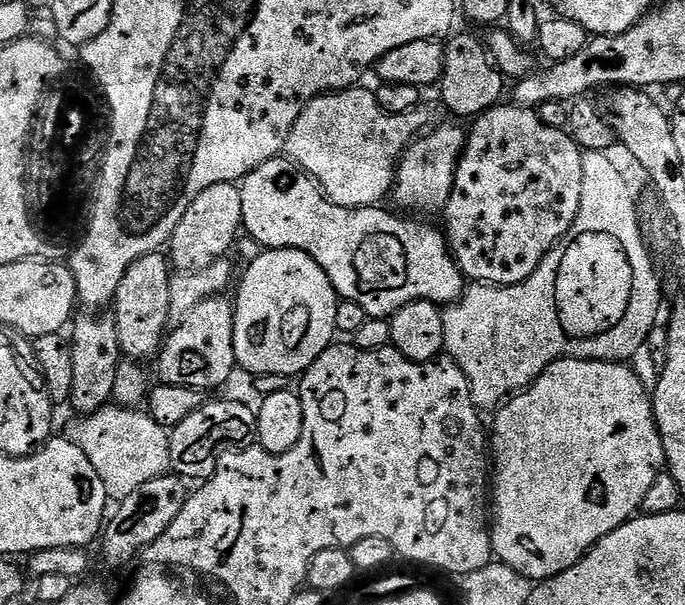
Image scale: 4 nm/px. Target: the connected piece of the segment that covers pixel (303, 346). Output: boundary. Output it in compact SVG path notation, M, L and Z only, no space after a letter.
M269 248L259 253L248 264L240 289L234 295L234 354L241 369L257 376L299 377L337 339L336 309L338 297L328 275L310 258L310 254L299 252L297 248Z

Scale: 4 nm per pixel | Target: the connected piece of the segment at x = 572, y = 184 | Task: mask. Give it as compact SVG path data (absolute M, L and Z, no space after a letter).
M515 102L497 104L489 112L483 112L481 116L475 117L473 124L476 125L473 126L472 132L470 128L467 133L464 153L460 155L460 165L456 167L452 193L442 213L442 219L444 219L442 228L446 233L448 251L452 253L456 263L460 265L460 271L469 281L497 286L520 284L526 278L530 278L530 274L534 274L534 270L538 270L538 266L546 258L549 250L565 236L570 230L570 226L576 221L576 215L582 202L582 158L584 152L565 129L550 126L541 118L537 109L522 108Z

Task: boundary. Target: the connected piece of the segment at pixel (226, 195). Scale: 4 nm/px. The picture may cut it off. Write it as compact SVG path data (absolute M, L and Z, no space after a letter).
M235 183L215 184L210 186L210 190L202 190L202 194L198 194L198 198L194 198L194 202L190 202L190 210L186 210L186 214L182 214L182 222L178 222L178 226L174 230L170 241L171 263L180 272L194 272L205 270L216 260L225 259L229 255L227 252L231 250L232 243L236 240L236 235L241 235L243 222L242 194Z

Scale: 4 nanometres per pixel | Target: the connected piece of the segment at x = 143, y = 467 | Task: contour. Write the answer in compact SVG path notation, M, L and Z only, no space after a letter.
M109 404L78 419L80 420L69 426L66 438L78 445L90 459L106 486L109 499L122 501L134 494L139 486L165 475L171 469L171 435L160 423L154 422L147 411Z

